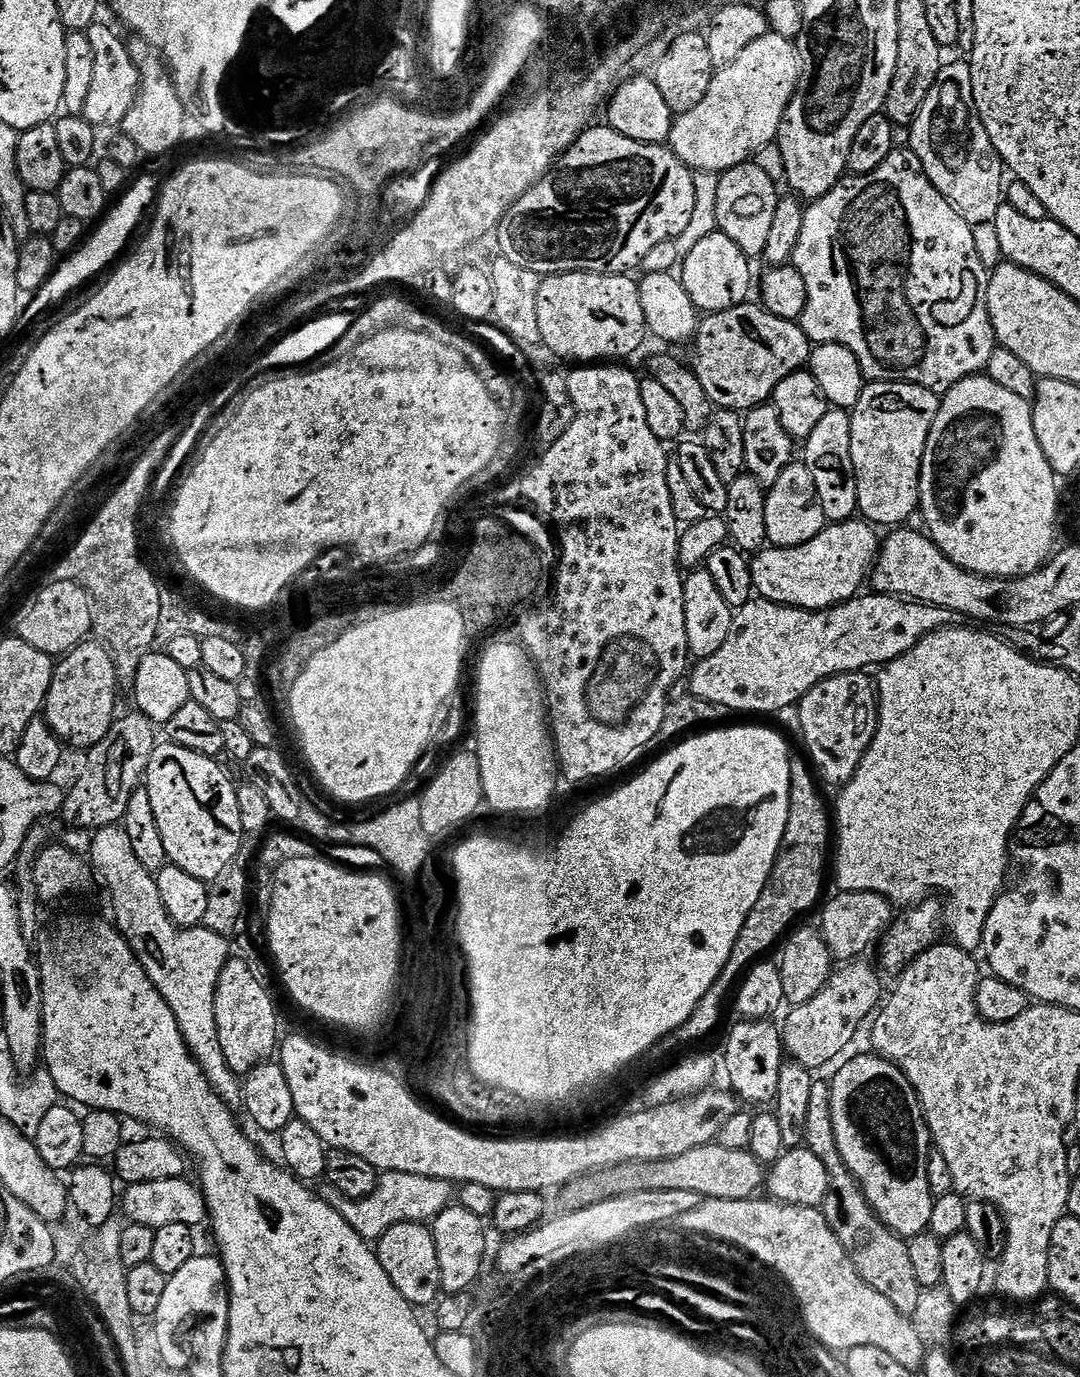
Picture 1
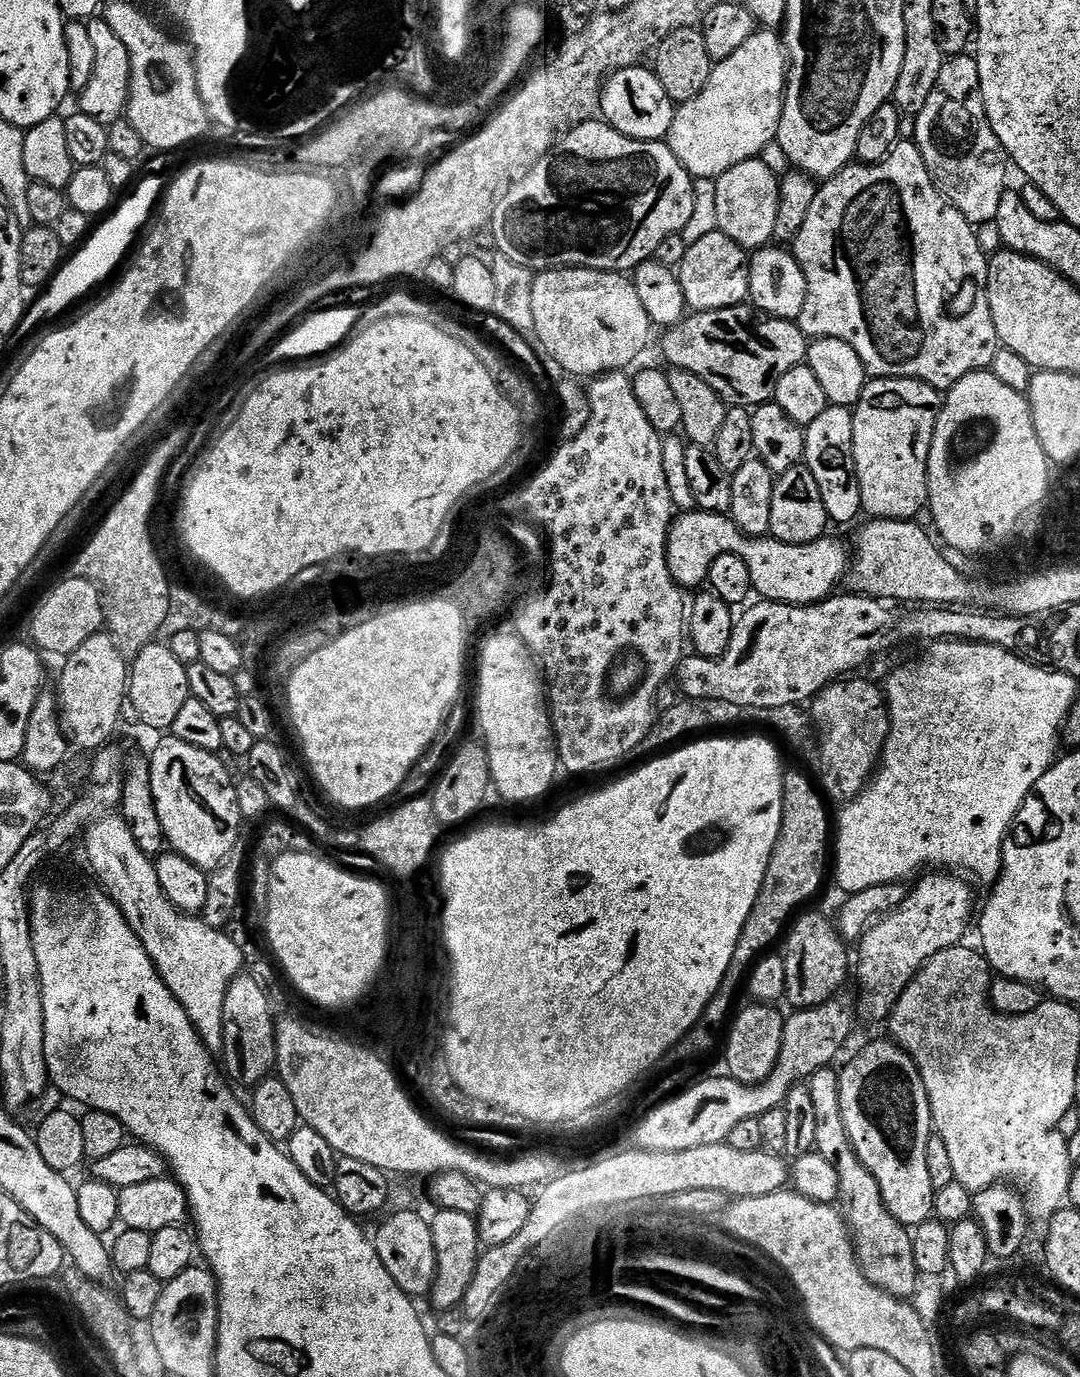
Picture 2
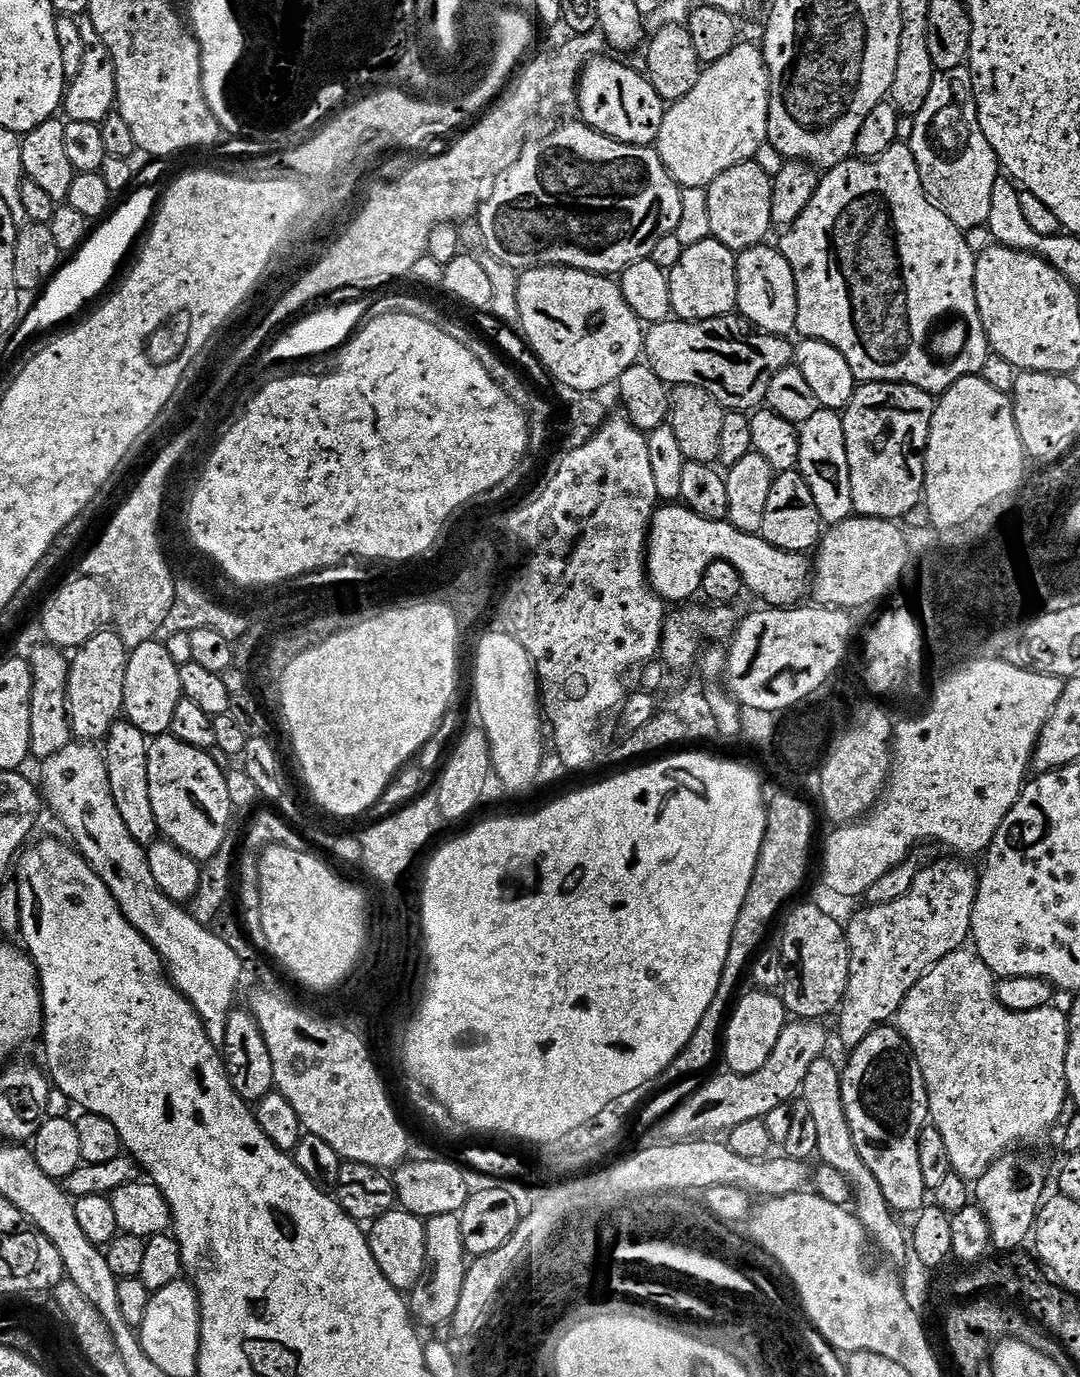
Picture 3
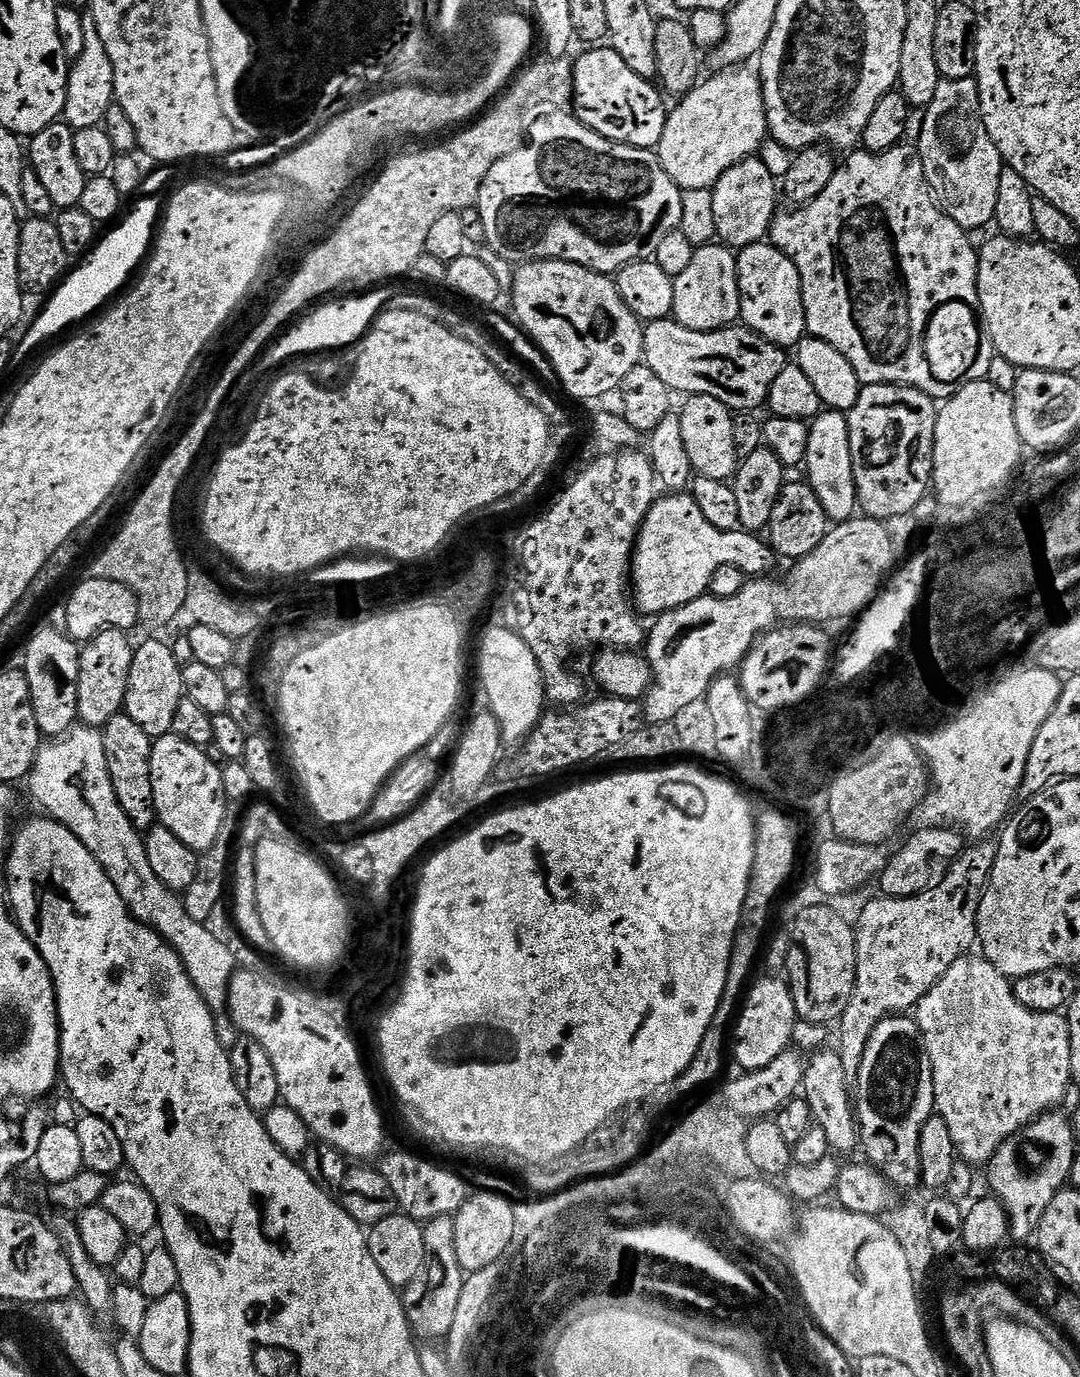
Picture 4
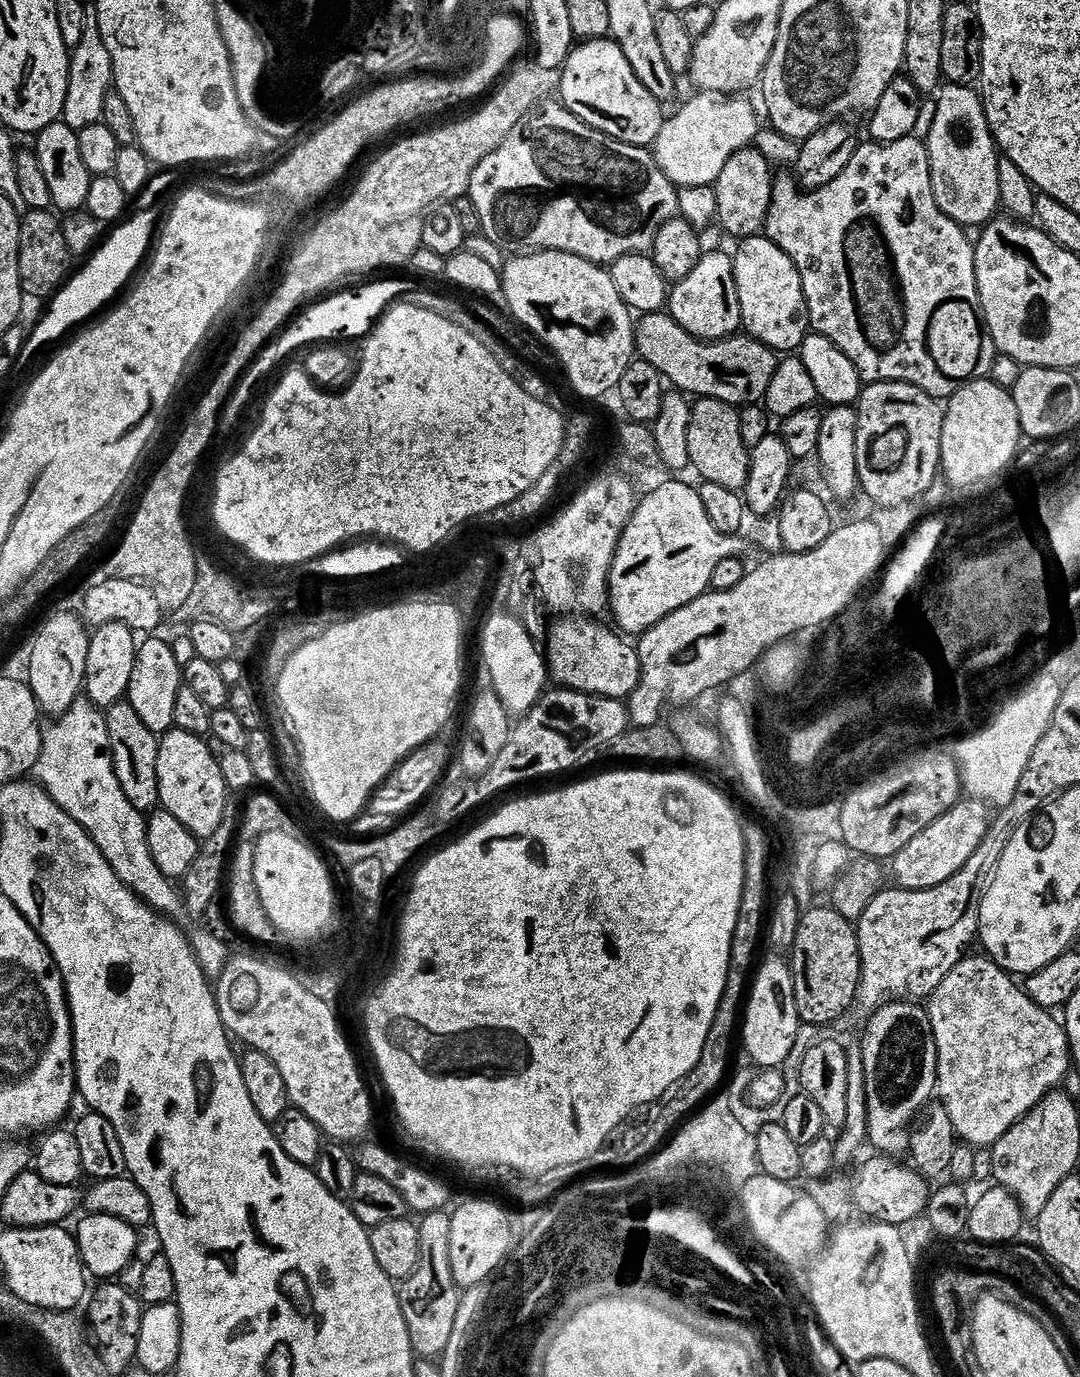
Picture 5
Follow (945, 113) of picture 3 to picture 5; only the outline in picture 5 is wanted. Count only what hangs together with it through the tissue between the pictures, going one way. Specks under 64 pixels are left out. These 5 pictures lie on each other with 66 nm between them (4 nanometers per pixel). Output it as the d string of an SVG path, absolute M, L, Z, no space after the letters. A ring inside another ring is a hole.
M941 83L934 93L936 109L932 112L932 121L928 124L928 136L923 137L924 149L928 155L928 169L932 193L940 212L946 214L961 226L983 226L997 215L1000 206L998 178L998 149L988 128L988 119L984 117L984 106L975 87L968 88L967 83Z

